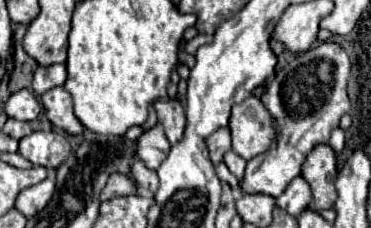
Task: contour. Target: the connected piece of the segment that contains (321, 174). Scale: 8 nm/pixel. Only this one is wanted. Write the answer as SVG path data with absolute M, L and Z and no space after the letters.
M317 145L305 159L301 167L301 177L311 187L313 193L313 207L317 211L321 209L333 209L337 201L337 189L335 189L335 175L337 175L337 157L329 145Z

